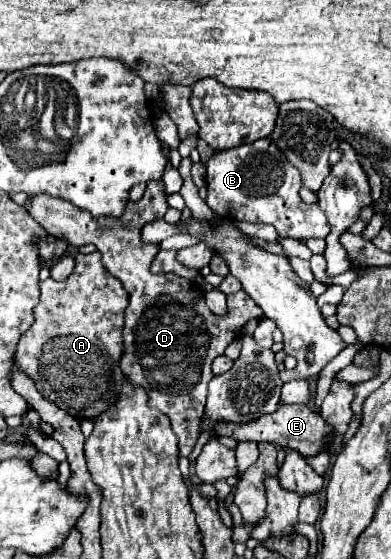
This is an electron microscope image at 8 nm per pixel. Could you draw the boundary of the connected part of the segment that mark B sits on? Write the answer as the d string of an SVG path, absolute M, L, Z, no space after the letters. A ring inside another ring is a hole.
M261 138L253 144L241 144L237 148L215 152L207 164L207 204L225 220L247 220L273 224L281 236L295 240L325 238L329 234L329 222L325 212L317 204L305 204L299 196L301 174L291 166L277 150L271 138Z

